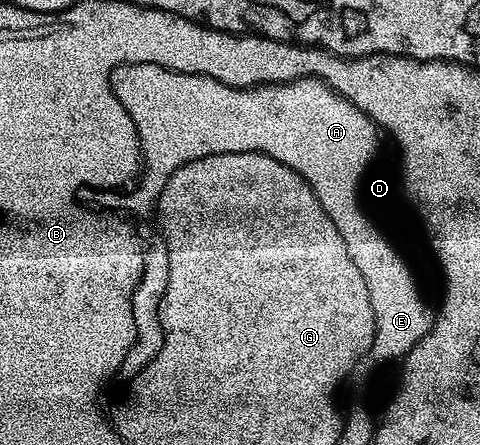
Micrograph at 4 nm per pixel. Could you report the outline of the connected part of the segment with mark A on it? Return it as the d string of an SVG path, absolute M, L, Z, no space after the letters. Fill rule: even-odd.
M120 64L110 77L112 92L122 102L124 115L130 121L131 131L140 145L144 160L145 189L152 190L163 185L176 171L198 158L227 152L261 152L274 158L288 168L294 169L312 187L326 214L342 234L354 266L366 282L370 302L374 300L423 300L425 293L418 280L408 284L392 284L392 276L384 276L384 260L364 260L360 252L360 236L364 236L364 220L356 212L356 176L360 168L368 164L368 156L374 150L372 127L364 120L364 112L344 96L339 96L329 84L320 80L292 80L289 84L262 84L255 88L226 86L209 76L189 72L175 72L157 64Z

